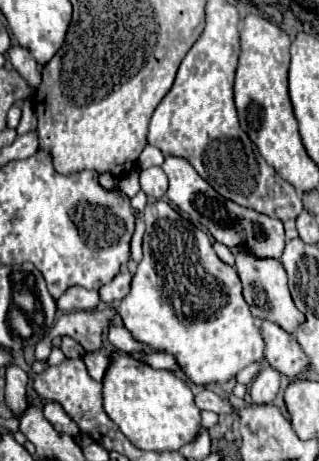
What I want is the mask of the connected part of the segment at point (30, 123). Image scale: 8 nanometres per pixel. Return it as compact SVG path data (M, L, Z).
M24 101L24 105L22 105L22 119L20 119L20 125L16 127L16 133L22 135L22 133L34 131L34 129L36 129L36 113L32 109L32 103Z

